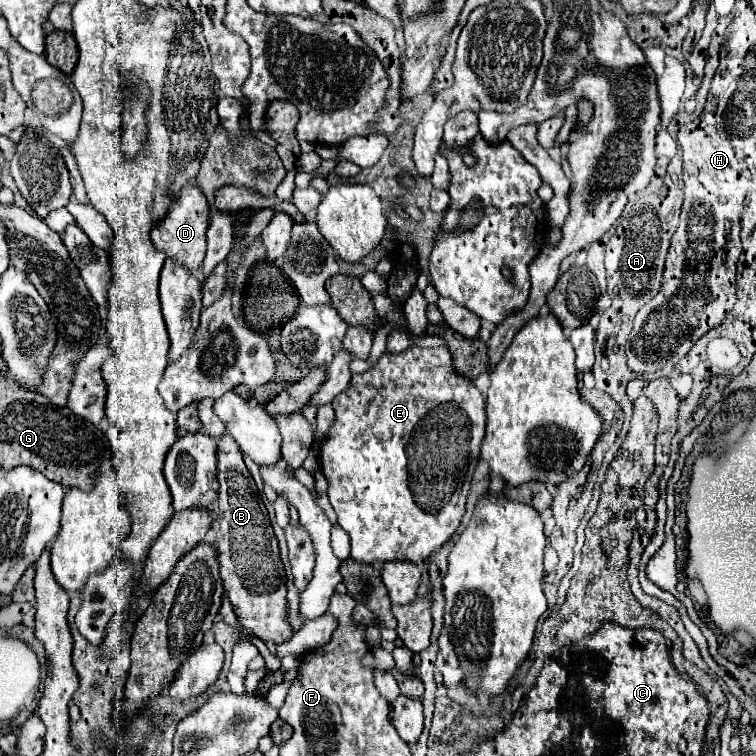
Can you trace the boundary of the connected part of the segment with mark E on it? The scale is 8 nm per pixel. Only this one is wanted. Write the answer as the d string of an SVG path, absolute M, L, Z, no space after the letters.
M412 346L400 354L382 354L378 364L364 374L352 374L352 380L344 392L332 400L332 406L336 410L336 422L330 428L328 440L322 442L322 472L330 482L328 496L330 504L334 506L338 514L338 524L340 528L350 536L350 546L352 546L352 558L354 560L364 560L364 562L388 562L388 560L408 560L414 564L422 564L424 558L428 558L434 550L438 550L444 542L452 538L452 534L458 530L460 520L464 516L464 504L466 504L466 472L468 472L468 462L470 462L470 450L478 448L482 438L484 438L484 424L486 424L486 400L480 394L480 390L466 378L458 376L452 368L452 358L446 346L438 348L418 348Z

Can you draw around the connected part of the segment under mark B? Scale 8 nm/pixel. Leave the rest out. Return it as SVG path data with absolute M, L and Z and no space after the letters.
M228 434L218 440L218 482L218 516L212 522L212 530L216 532L220 576L224 580L226 594L240 624L248 632L256 634L264 642L286 642L292 636L292 628L286 620L286 576L278 556L278 542L256 482L242 460L236 440Z

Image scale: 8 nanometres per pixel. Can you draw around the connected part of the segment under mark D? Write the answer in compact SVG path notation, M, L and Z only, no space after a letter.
M188 184L182 188L180 196L172 202L168 216L160 222L158 228L152 230L150 236L152 236L156 250L160 250L168 258L184 264L184 268L188 268L190 272L196 272L204 260L204 254L206 254L208 220L210 220L210 208L208 208L206 196L194 184Z

